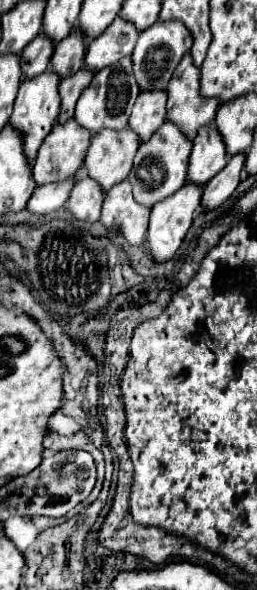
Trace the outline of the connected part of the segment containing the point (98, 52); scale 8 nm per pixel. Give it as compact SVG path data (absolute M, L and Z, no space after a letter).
M115 18L111 26L99 36L93 38L87 46L85 54L85 68L101 70L123 56L129 56L135 48L139 32L131 22L123 22L123 18Z

